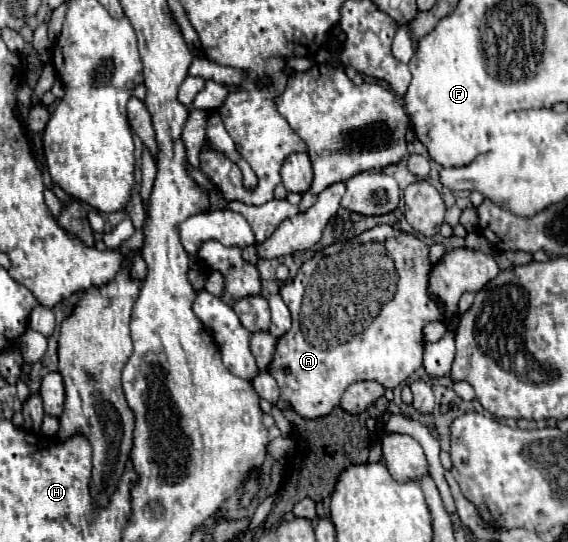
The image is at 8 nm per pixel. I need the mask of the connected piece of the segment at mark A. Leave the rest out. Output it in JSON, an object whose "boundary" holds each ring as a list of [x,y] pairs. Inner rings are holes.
{"boundary":[[[377,225],[347,243],[335,243],[317,251],[311,261],[305,261],[295,279],[279,291],[293,315],[293,327],[277,341],[273,361],[267,367],[281,389],[275,405],[279,409],[291,405],[299,415],[315,419],[331,413],[331,409],[339,405],[343,391],[355,381],[377,381],[385,389],[401,387],[405,379],[421,367],[423,327],[431,321],[445,319],[439,307],[441,301],[429,293],[427,283],[431,269],[433,263],[429,261],[427,243],[393,225]],[[301,313],[307,313],[307,339],[301,331]]]}

